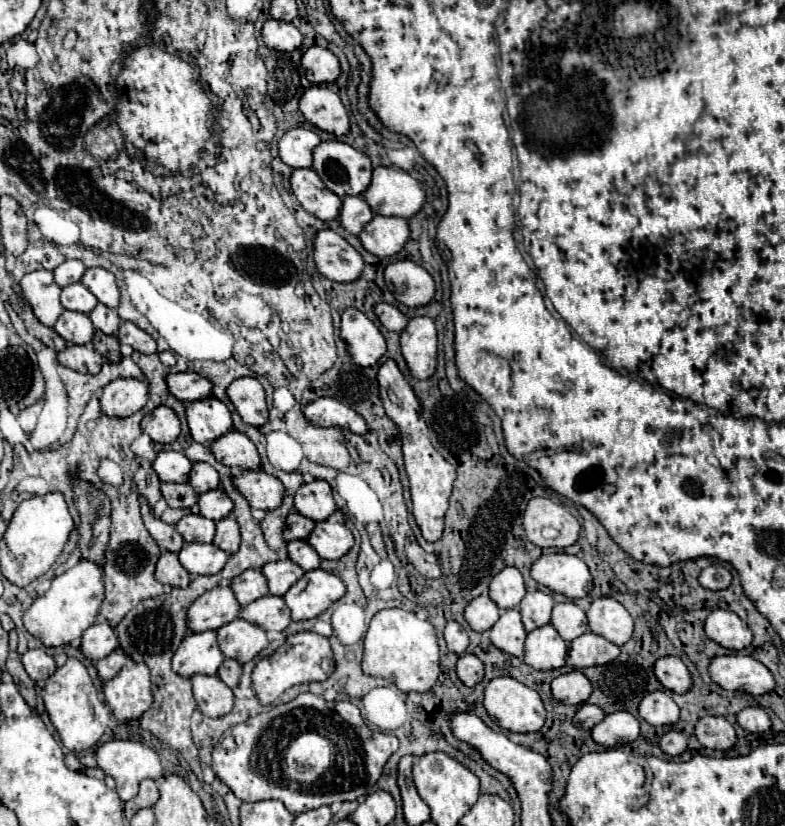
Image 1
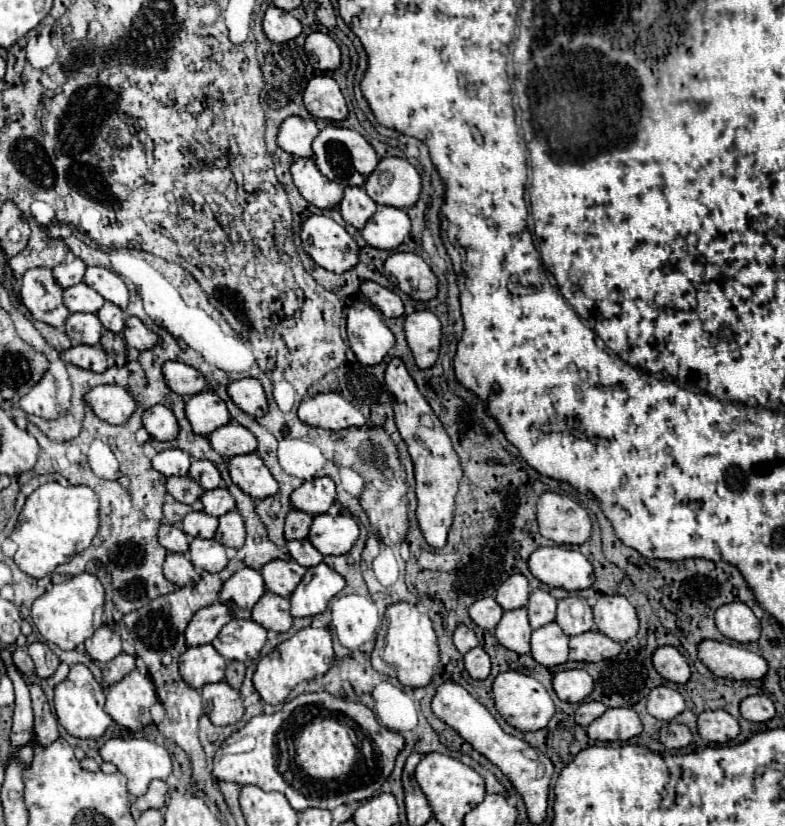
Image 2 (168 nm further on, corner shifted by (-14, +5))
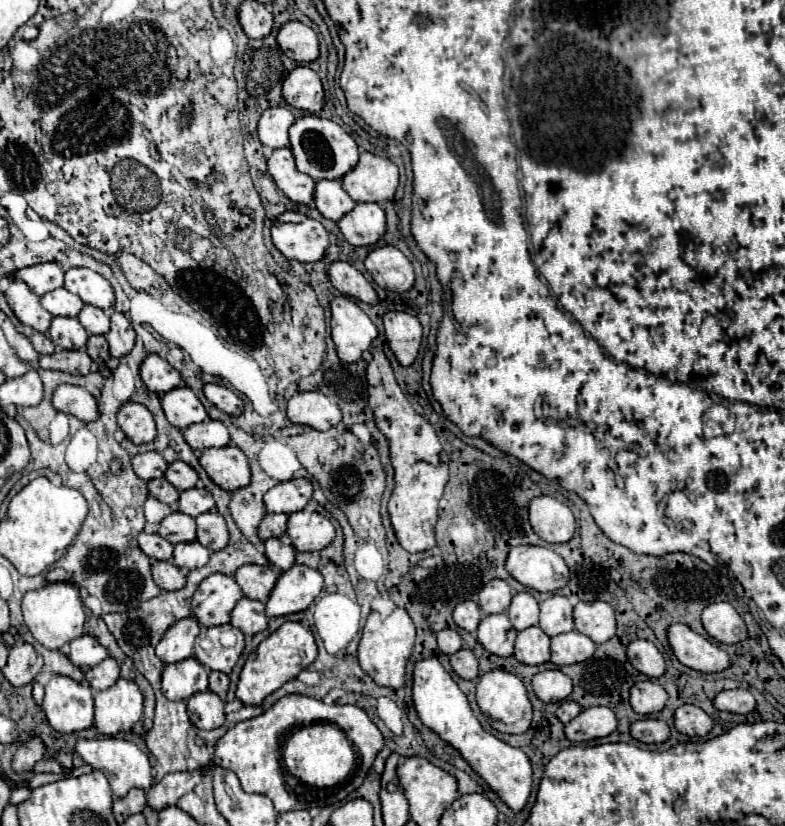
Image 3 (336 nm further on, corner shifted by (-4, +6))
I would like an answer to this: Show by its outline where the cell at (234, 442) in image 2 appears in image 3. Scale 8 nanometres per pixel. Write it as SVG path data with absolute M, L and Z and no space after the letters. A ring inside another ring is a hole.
M205 418L201 424L191 424L189 428L185 428L183 438L195 452L201 452L203 448L221 448L231 444L229 430L221 422L211 418Z

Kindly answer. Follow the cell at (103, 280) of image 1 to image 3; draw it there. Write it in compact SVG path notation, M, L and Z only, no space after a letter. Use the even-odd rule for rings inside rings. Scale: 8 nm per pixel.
M69 268L65 272L65 284L69 292L77 294L85 304L107 310L113 306L115 296L111 284L89 268Z

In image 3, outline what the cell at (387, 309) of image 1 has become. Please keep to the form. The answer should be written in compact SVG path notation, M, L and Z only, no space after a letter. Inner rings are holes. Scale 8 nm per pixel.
M331 262L327 266L331 284L341 290L345 296L351 296L355 300L363 300L369 304L377 304L377 294L373 286L367 282L367 278L355 270L349 262Z

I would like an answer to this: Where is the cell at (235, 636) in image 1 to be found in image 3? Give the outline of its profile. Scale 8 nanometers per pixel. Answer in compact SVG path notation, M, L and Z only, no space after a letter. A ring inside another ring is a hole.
M229 624L213 626L213 628L203 628L199 632L195 646L193 646L193 656L205 668L229 674L231 668L237 664L243 648L245 648L245 636L237 628L233 628ZM223 628L227 628L235 634L235 644L229 648L223 646Z

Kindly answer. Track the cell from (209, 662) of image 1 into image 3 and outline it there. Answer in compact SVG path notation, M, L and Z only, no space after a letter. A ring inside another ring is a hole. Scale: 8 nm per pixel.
M195 658L167 664L163 670L161 692L167 700L187 700L197 692L207 690L207 670Z

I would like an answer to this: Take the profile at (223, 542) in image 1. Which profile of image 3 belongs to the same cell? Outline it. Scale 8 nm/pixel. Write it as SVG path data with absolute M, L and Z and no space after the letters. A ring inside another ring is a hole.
M209 510L197 516L195 522L197 522L197 542L199 544L205 544L205 548L209 548L211 552L223 550L227 546L229 534L227 534L225 518L217 510Z

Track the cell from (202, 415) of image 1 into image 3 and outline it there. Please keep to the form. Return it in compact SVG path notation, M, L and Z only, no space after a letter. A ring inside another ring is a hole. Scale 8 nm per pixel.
M179 386L179 388L165 392L161 396L161 408L169 424L173 424L179 430L185 430L187 426L195 422L203 422L207 418L203 404L187 386Z

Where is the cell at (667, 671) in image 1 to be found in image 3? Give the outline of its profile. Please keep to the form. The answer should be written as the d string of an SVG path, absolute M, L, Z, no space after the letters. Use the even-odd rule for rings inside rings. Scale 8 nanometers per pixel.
M641 638L633 640L627 646L627 658L635 670L647 674L649 678L657 678L665 672L665 660L661 652L655 648L655 644L649 640L641 640Z

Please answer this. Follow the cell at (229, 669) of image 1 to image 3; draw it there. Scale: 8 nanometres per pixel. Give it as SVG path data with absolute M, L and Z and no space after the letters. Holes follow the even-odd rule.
M209 672L209 690L215 692L217 696L221 696L221 700L225 700L229 688L229 676L223 672Z

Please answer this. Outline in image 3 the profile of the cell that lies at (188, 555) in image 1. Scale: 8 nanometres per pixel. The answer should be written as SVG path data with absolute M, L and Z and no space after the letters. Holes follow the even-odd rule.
M197 540L195 542L183 542L183 544L175 544L175 552L173 552L173 564L185 572L201 568L209 562L209 550L205 546L201 546Z

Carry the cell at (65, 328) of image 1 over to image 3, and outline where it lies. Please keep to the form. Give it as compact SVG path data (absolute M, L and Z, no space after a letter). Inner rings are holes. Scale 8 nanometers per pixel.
M53 318L49 328L49 338L55 346L65 350L79 350L87 344L87 332L77 318Z

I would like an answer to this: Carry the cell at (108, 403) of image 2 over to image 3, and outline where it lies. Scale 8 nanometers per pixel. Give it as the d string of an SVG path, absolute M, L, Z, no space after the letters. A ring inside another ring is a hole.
M73 384L57 386L57 392L53 392L51 404L55 410L77 416L79 420L89 422L99 416L97 400L81 386L73 386Z

